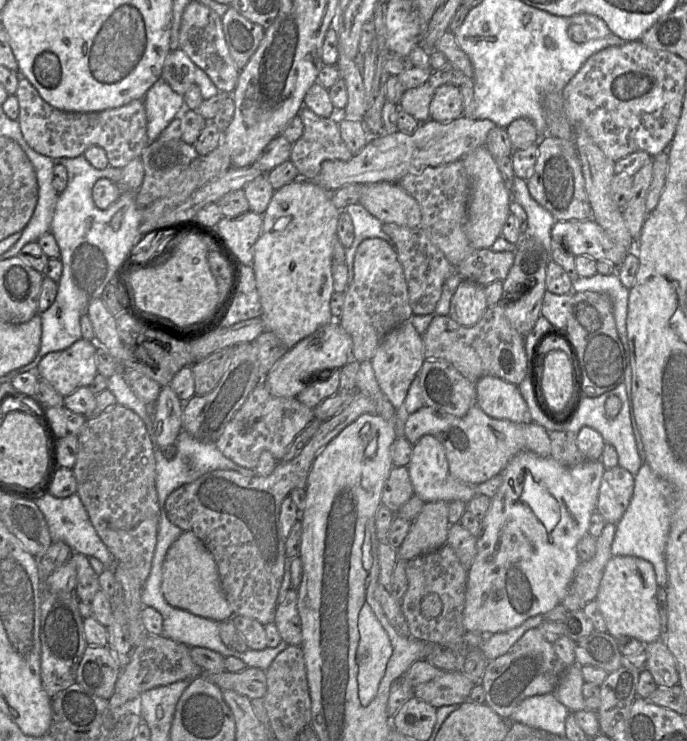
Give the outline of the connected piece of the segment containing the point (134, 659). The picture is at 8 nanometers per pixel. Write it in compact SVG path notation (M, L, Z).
M145 635L133 647L129 663L121 670L114 694L108 700L109 707L118 719L127 712L137 711L137 701L144 692L181 680L191 681L201 676L202 672L192 660L189 646L172 641L164 635Z

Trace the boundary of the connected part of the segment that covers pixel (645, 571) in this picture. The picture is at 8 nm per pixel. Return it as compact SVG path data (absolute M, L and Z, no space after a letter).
M611 556L595 599L606 622L606 632L613 637L630 636L645 645L661 639L656 591L655 571L650 562L634 556Z

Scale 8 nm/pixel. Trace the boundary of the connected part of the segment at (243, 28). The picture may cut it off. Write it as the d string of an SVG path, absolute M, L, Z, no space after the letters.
M231 6L222 16L222 26L229 53L241 70L259 47L265 29L243 17Z

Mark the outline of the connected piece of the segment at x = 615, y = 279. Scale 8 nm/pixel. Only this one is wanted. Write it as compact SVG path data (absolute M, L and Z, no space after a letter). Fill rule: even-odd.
M617 273L595 275L583 278L579 277L572 282L572 292L594 291L606 294L613 305L613 313L616 323L616 328L623 344L624 352L629 350L627 337L627 313L629 289L625 288Z

